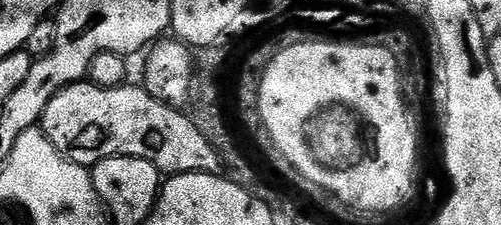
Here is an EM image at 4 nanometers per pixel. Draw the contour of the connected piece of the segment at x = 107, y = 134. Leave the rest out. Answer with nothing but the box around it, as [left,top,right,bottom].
[39,80,223,175]

